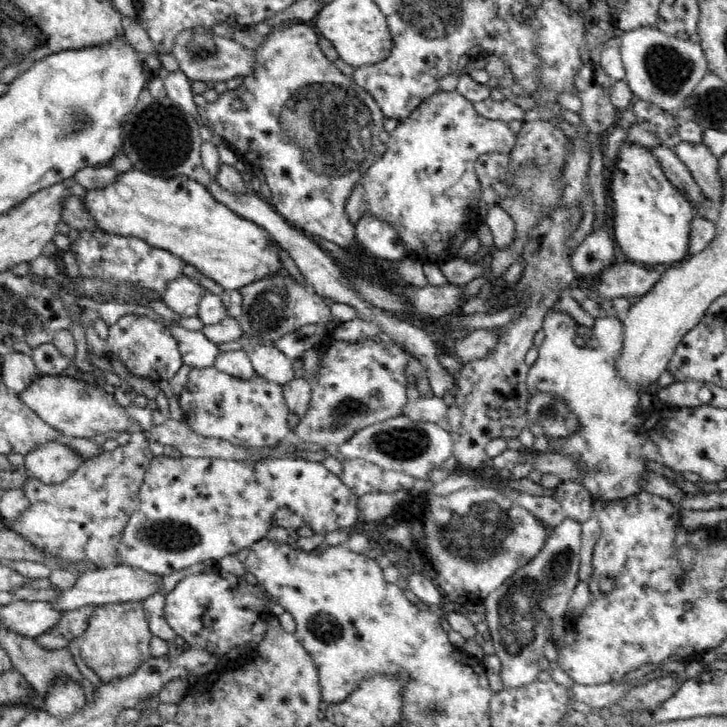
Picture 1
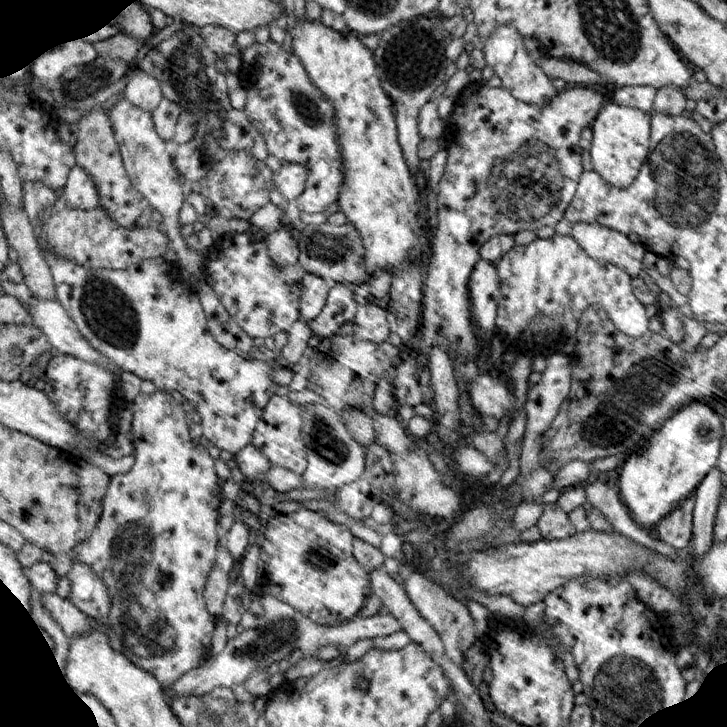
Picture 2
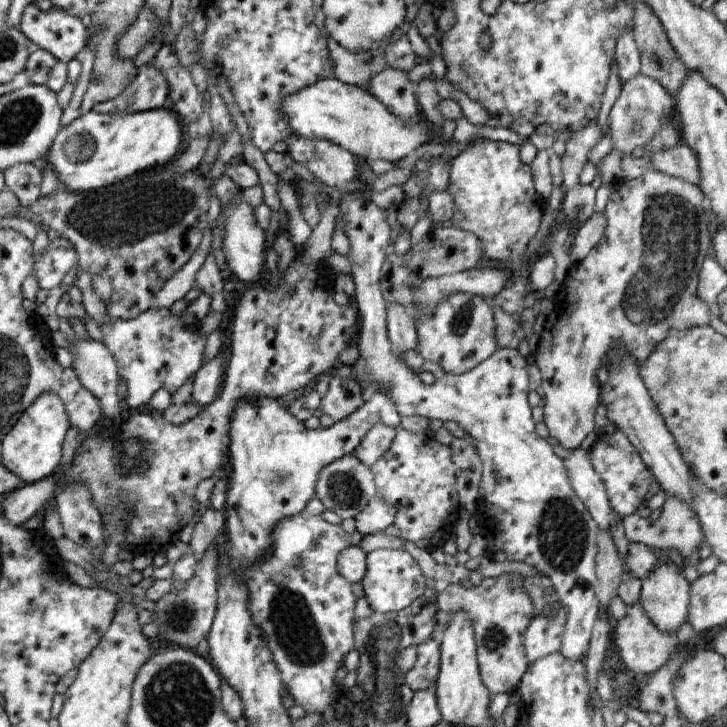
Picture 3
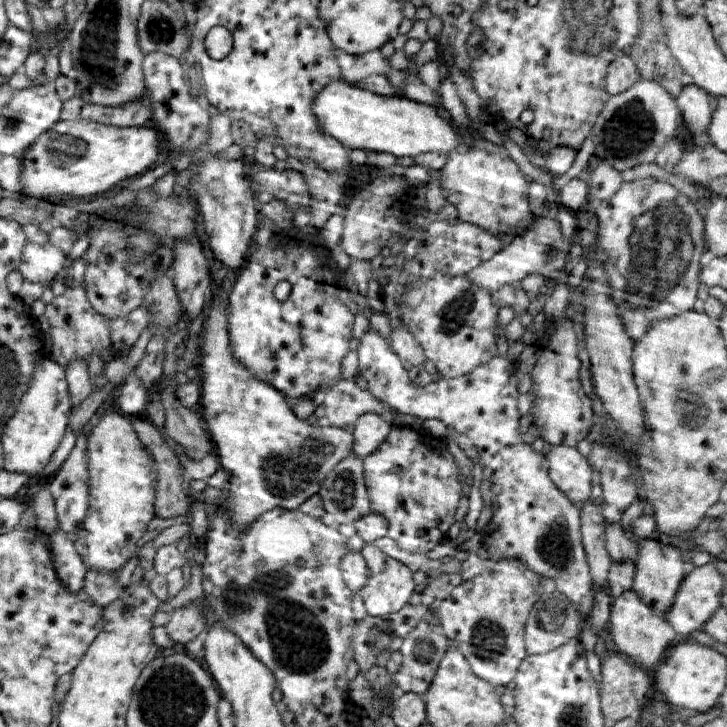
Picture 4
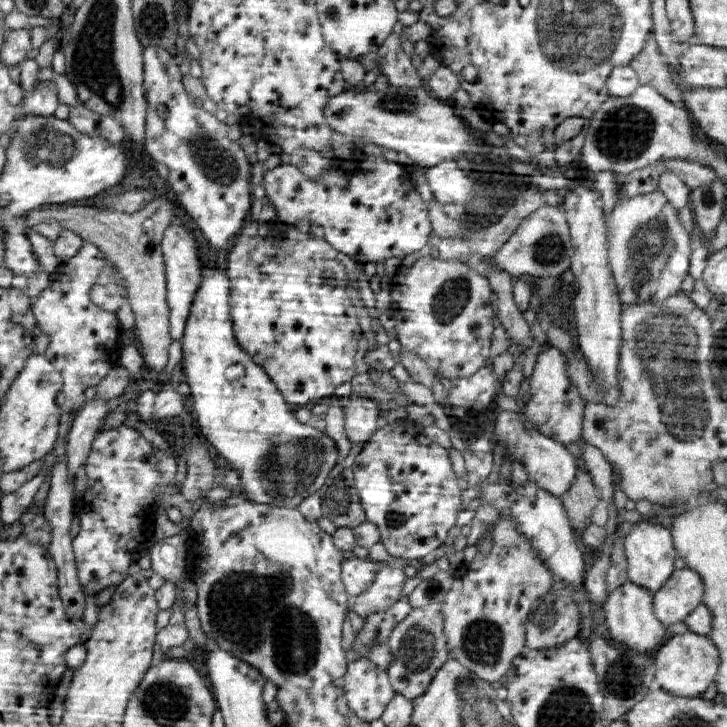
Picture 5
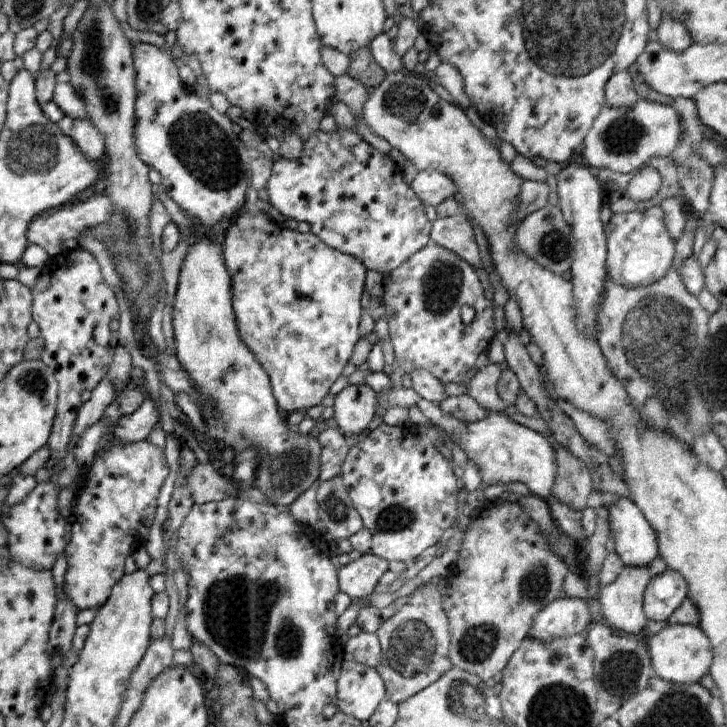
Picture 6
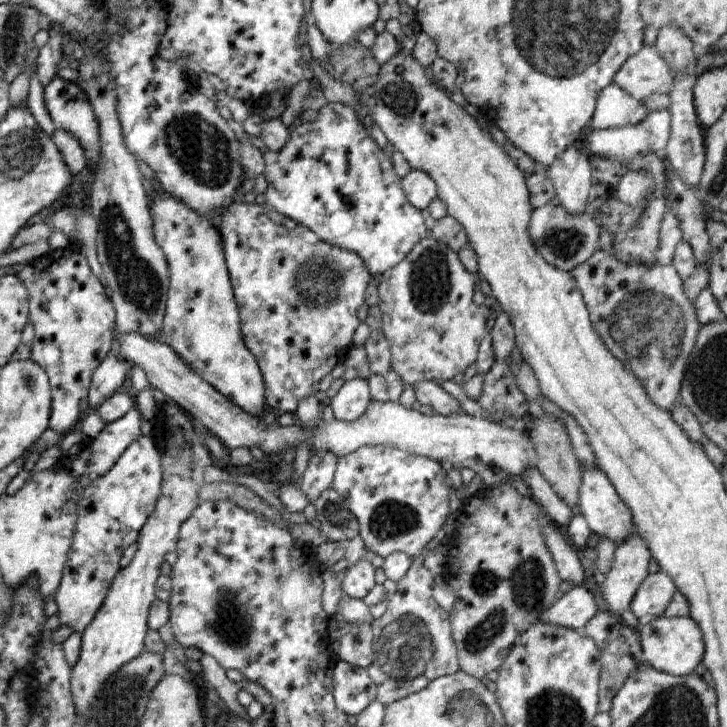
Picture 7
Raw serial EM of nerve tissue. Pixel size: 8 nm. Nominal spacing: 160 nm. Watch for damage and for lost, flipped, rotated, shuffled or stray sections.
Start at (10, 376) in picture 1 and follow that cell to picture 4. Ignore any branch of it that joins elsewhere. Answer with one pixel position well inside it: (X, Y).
(408, 711)

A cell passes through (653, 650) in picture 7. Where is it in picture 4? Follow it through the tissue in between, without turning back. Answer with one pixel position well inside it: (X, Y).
(693, 676)

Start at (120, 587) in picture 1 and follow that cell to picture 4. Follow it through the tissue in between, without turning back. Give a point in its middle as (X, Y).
(569, 470)

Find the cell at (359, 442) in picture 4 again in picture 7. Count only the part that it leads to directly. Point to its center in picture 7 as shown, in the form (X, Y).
(352, 401)

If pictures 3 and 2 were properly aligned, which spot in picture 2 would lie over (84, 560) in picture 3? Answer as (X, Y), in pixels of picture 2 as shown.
(524, 62)

